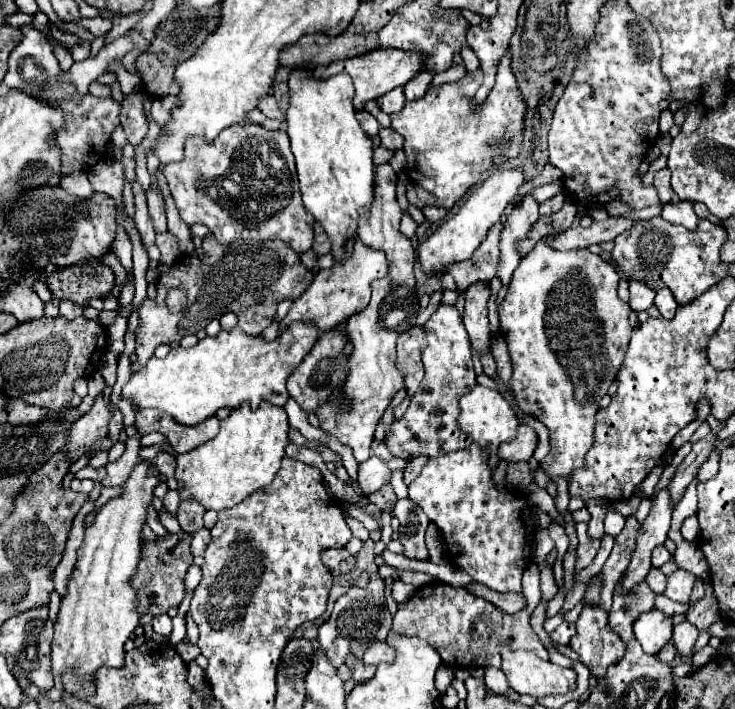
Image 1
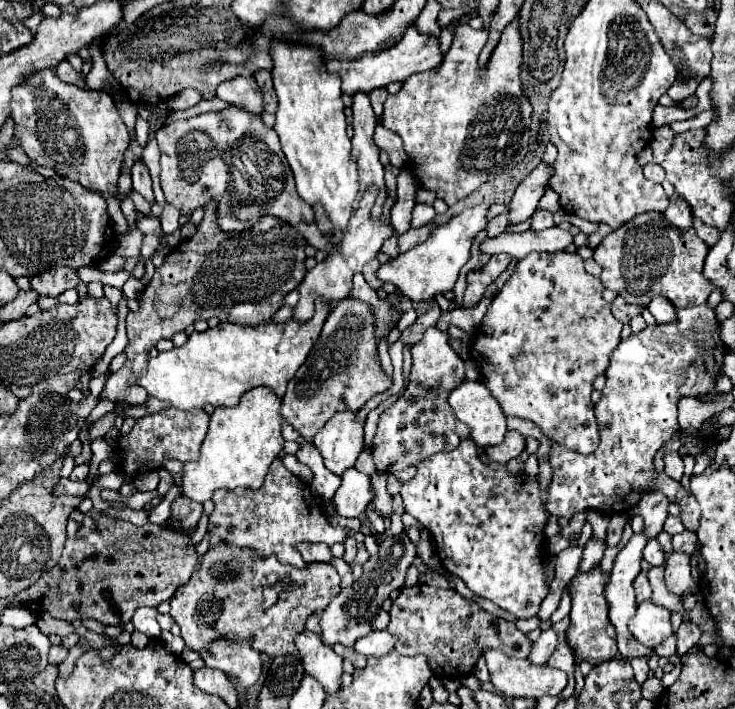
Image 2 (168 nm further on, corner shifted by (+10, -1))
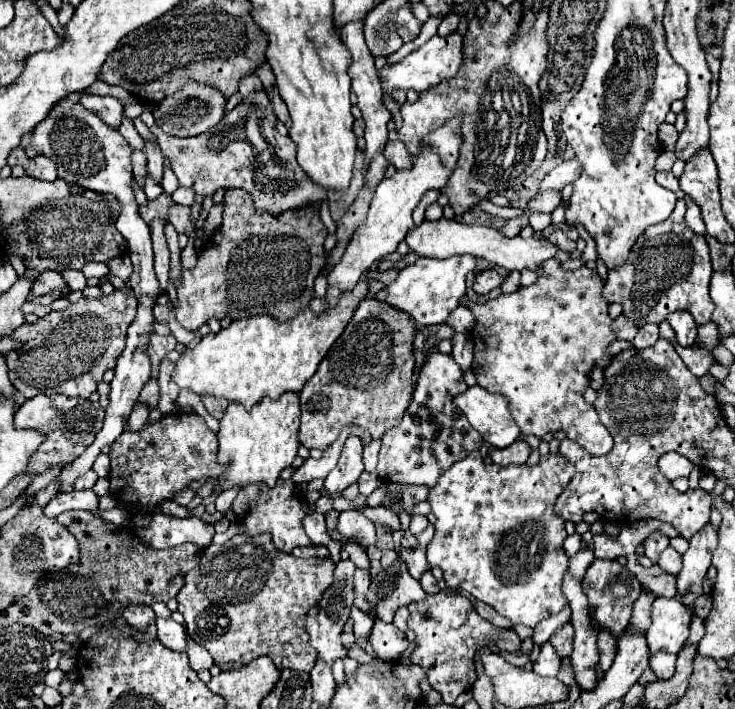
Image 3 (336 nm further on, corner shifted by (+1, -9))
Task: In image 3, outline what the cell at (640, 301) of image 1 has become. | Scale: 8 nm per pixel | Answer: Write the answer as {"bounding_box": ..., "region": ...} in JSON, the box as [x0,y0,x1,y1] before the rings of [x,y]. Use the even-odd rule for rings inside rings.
{"bounding_box":[613,315,637,341],"region":[[[619,315],[615,321],[613,321],[613,333],[617,335],[617,339],[621,341],[633,341],[635,335],[637,335],[637,327],[623,315]]]}

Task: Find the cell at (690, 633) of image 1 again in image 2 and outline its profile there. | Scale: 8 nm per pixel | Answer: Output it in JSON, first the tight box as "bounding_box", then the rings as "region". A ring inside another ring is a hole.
{"bounding_box":[654,633,676,657],"region":[[[672,633],[668,639],[664,639],[656,649],[654,649],[660,657],[672,657],[676,653],[676,635]]]}

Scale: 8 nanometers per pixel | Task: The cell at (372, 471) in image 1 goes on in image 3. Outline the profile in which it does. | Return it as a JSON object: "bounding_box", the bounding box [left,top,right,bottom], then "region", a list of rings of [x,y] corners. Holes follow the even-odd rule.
{"bounding_box":[337,511,375,547],"region":[[[343,511],[337,519],[337,531],[343,537],[359,541],[363,547],[375,545],[375,527],[373,523],[359,511]]]}

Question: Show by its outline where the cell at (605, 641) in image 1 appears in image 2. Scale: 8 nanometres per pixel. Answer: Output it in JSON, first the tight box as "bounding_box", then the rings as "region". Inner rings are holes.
{"bounding_box":[566,567,618,665],"region":[[[600,567],[588,571],[588,573],[576,573],[574,579],[568,585],[568,591],[572,595],[572,609],[570,609],[570,627],[566,631],[566,639],[570,649],[576,657],[582,657],[590,665],[600,665],[608,659],[614,659],[618,653],[616,647],[616,633],[612,623],[608,621],[608,603],[604,599],[604,585],[608,583],[608,575],[600,571]]]}

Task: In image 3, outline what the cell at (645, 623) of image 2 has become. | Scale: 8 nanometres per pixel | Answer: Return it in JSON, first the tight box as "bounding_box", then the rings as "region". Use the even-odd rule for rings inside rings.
{"bounding_box":[645,597,693,653],"region":[[[657,597],[651,609],[651,627],[645,631],[649,651],[679,653],[685,639],[689,637],[691,619],[693,611],[681,601]]]}

